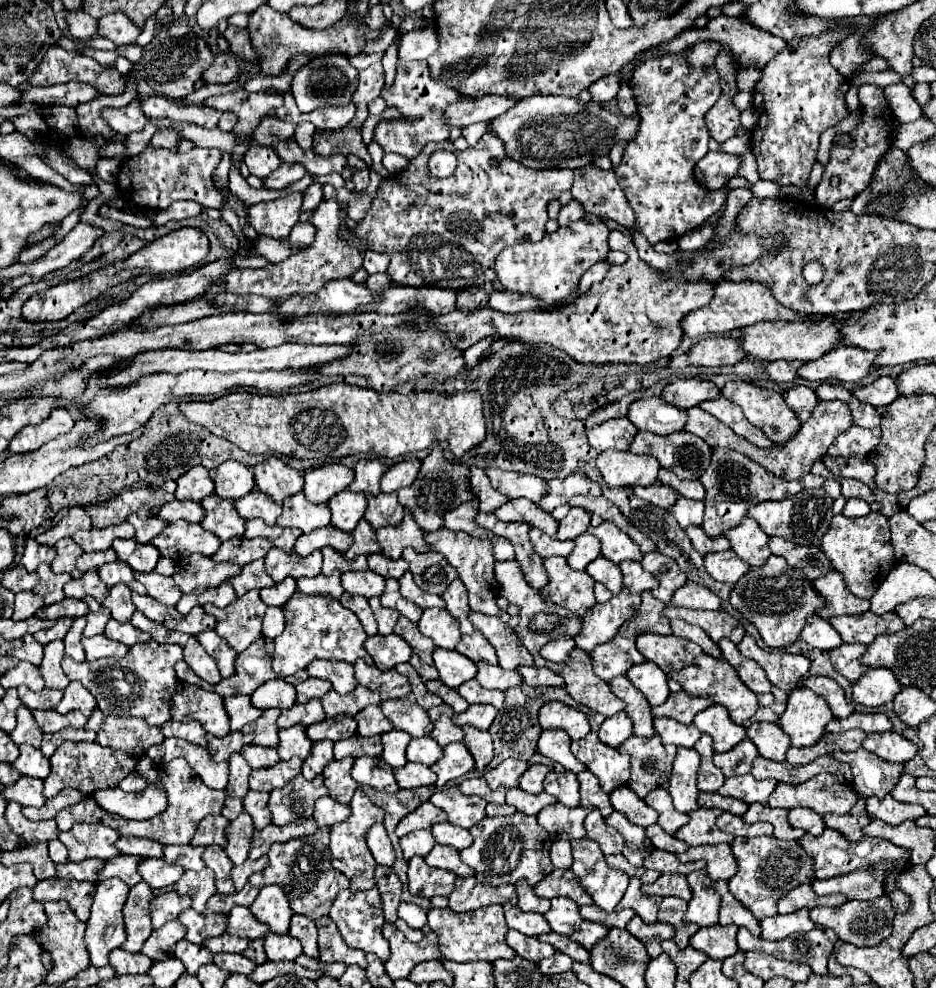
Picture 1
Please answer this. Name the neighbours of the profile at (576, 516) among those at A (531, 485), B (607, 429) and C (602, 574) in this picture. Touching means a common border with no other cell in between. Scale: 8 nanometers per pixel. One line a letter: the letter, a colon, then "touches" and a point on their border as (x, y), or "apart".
A: apart
B: apart
C: apart

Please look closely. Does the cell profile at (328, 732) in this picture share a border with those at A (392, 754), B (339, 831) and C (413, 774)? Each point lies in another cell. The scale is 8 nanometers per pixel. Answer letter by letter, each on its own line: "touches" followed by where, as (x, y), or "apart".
A: apart
B: apart
C: apart

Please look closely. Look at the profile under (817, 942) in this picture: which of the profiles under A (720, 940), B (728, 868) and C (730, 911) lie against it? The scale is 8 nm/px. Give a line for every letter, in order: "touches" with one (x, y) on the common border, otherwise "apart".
A: touches (736, 939)
B: apart
C: touches (749, 931)

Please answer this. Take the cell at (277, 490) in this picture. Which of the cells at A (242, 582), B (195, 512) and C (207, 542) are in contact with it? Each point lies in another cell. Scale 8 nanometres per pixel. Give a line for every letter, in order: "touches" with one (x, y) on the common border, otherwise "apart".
A: apart
B: apart
C: apart

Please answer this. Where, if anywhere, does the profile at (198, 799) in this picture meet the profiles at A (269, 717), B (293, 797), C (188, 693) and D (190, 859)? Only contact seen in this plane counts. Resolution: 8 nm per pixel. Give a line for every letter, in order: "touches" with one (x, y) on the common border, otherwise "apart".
A: apart
B: apart
C: apart
D: touches (177, 843)

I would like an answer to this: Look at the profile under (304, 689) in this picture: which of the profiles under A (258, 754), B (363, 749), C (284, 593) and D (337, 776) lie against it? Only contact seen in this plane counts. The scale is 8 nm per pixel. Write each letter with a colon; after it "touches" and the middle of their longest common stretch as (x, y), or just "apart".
A: apart
B: apart
C: apart
D: apart

